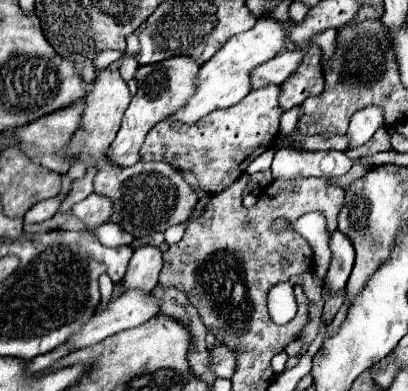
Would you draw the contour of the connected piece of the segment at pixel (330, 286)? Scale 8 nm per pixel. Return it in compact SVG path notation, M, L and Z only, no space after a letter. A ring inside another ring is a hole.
M338 230L332 234L330 248L332 248L332 260L324 278L324 288L330 294L338 294L340 290L344 290L346 280L350 276L354 250L352 250L352 242L348 242L348 238L344 238L344 234L340 234Z

